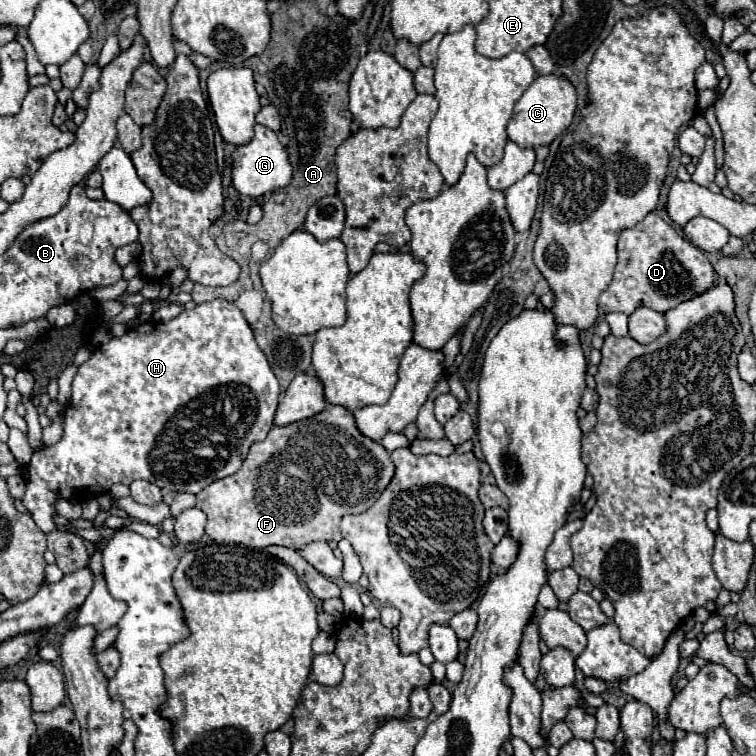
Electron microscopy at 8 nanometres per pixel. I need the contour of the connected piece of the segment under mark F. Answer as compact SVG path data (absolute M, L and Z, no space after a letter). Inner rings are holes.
M329 404L313 418L305 418L289 426L273 426L263 442L255 442L251 446L237 474L221 478L197 494L197 508L207 514L205 534L217 544L252 549L287 546L299 550L311 542L339 542L341 518L347 514L361 514L371 508L389 486L393 474L391 460L383 456L383 448L379 448L377 442L365 438L357 430L353 414L343 406Z

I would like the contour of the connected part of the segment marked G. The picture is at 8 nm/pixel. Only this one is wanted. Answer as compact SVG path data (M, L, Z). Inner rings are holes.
M255 124L253 140L235 150L235 158L237 160L233 160L233 174L231 174L233 186L243 196L259 198L265 192L285 188L291 180L291 164L289 164L289 158L287 158L287 150L283 148L283 144L279 142L275 132L261 126L261 124Z

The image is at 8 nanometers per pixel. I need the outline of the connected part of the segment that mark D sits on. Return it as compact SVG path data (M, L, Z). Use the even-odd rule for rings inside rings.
M655 212L647 214L637 226L621 232L617 256L619 262L615 266L613 280L599 298L605 312L623 312L629 316L639 306L667 312L715 284L715 270L703 250L679 236L675 228Z

